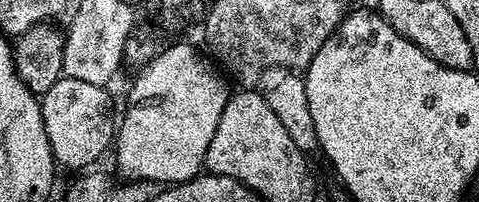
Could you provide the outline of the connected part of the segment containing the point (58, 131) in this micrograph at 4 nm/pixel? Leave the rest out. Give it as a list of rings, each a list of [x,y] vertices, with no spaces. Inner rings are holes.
[[[62,76],[42,95],[44,126],[47,128],[54,161],[60,167],[63,165],[77,170],[73,172],[88,169],[108,147],[112,147],[117,122],[115,114],[113,118],[113,106],[107,93],[106,87]]]

